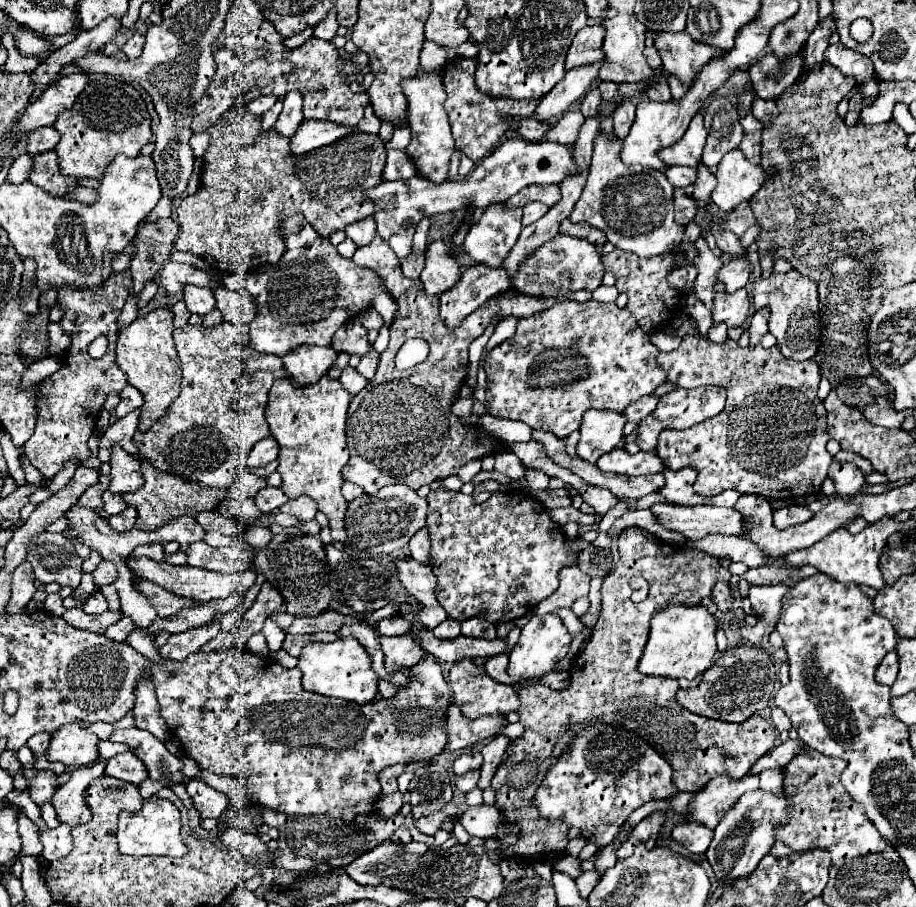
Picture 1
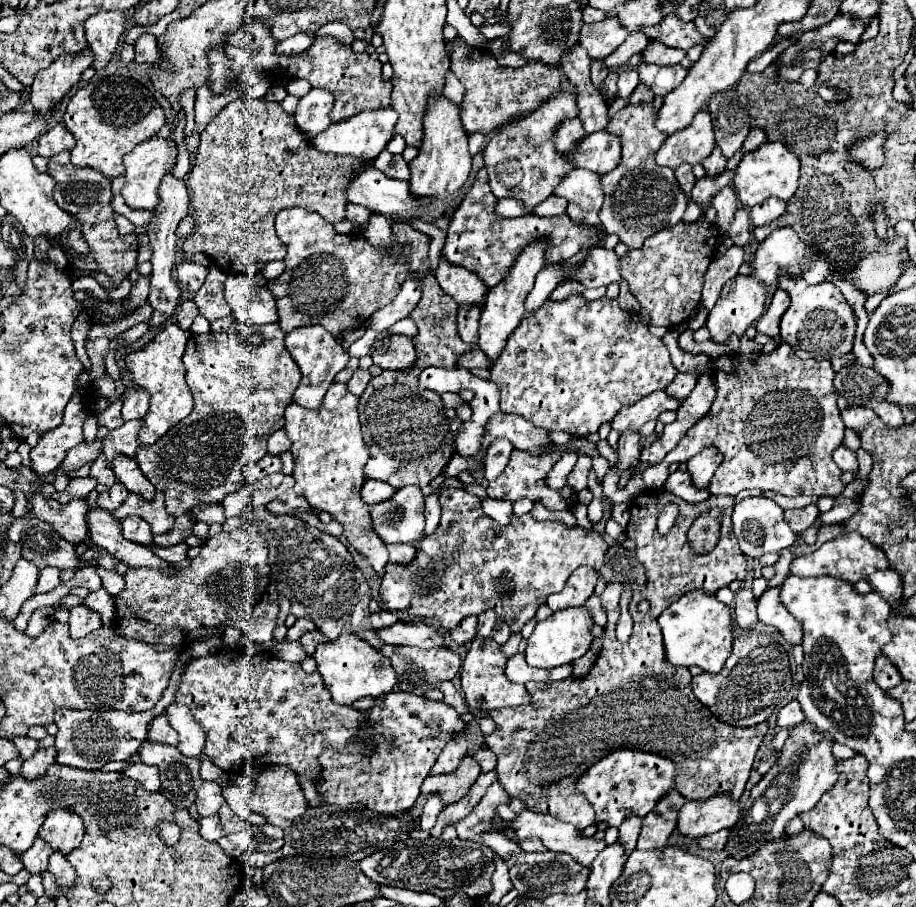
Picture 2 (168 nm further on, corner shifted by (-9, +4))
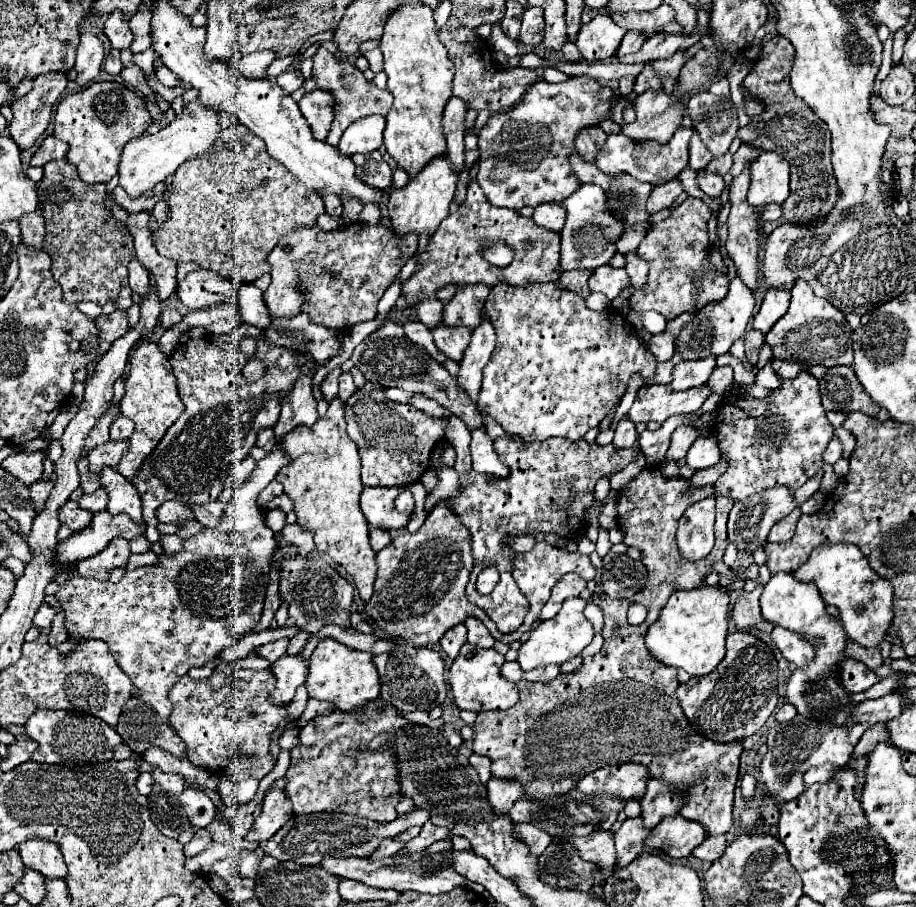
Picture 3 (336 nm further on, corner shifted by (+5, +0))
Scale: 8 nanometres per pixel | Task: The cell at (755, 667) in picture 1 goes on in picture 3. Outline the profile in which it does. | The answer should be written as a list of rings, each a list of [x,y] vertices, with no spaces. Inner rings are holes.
[[[734,631],[726,639],[726,657],[716,667],[716,671],[712,671],[710,675],[704,675],[704,677],[692,677],[688,683],[682,683],[676,689],[676,697],[684,709],[690,725],[712,741],[736,741],[736,739],[754,735],[766,723],[766,719],[774,713],[774,709],[778,705],[776,655],[774,655],[772,647],[766,645],[764,641],[760,641],[748,633],[742,633],[742,631]]]

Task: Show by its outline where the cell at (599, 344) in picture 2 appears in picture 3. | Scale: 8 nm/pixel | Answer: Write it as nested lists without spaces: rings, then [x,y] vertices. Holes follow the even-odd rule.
[[[530,283],[530,285],[522,285],[522,287],[512,287],[512,285],[496,285],[492,287],[484,309],[490,317],[490,321],[494,323],[496,329],[496,349],[492,351],[492,357],[488,361],[488,365],[484,367],[484,381],[482,381],[482,389],[480,389],[480,397],[478,397],[478,409],[486,415],[490,415],[506,433],[516,433],[520,435],[524,441],[544,441],[548,437],[566,437],[572,441],[578,441],[584,437],[584,433],[592,427],[598,427],[602,419],[606,419],[610,413],[614,413],[620,405],[622,395],[628,389],[628,383],[632,379],[632,375],[640,375],[644,385],[648,385],[648,381],[656,375],[656,357],[650,353],[650,349],[646,349],[638,337],[638,331],[626,321],[626,317],[616,309],[604,309],[604,311],[592,311],[586,307],[584,299],[568,289],[558,289],[554,283]]]

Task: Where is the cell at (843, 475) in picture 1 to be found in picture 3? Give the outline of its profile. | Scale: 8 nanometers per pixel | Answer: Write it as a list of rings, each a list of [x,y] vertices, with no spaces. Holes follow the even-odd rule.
[[[834,437],[834,439],[828,443],[826,451],[822,453],[822,459],[824,459],[828,465],[834,465],[838,459],[842,459],[842,443],[840,443],[838,437]]]

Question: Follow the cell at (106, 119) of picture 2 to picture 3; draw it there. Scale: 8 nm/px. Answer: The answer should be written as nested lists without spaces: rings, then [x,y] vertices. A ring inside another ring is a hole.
[[[92,83],[80,93],[66,95],[54,115],[54,135],[70,145],[68,163],[78,169],[86,183],[108,183],[118,173],[122,147],[144,135],[152,121],[146,101],[126,89],[122,83]]]

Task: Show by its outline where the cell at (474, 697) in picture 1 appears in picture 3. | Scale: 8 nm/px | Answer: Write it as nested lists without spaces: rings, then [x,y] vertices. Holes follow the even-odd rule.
[[[464,643],[448,673],[456,707],[480,713],[480,711],[490,711],[490,709],[508,709],[508,707],[516,705],[518,689],[514,683],[506,681],[500,675],[502,663],[504,663],[504,657],[500,653],[496,653],[494,649],[480,649],[470,643]]]

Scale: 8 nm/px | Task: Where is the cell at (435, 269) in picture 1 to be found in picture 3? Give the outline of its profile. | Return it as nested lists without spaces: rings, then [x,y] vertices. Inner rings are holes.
[[[462,285],[444,305],[446,325],[466,325],[474,329],[480,323],[484,301],[490,293],[488,285]]]

